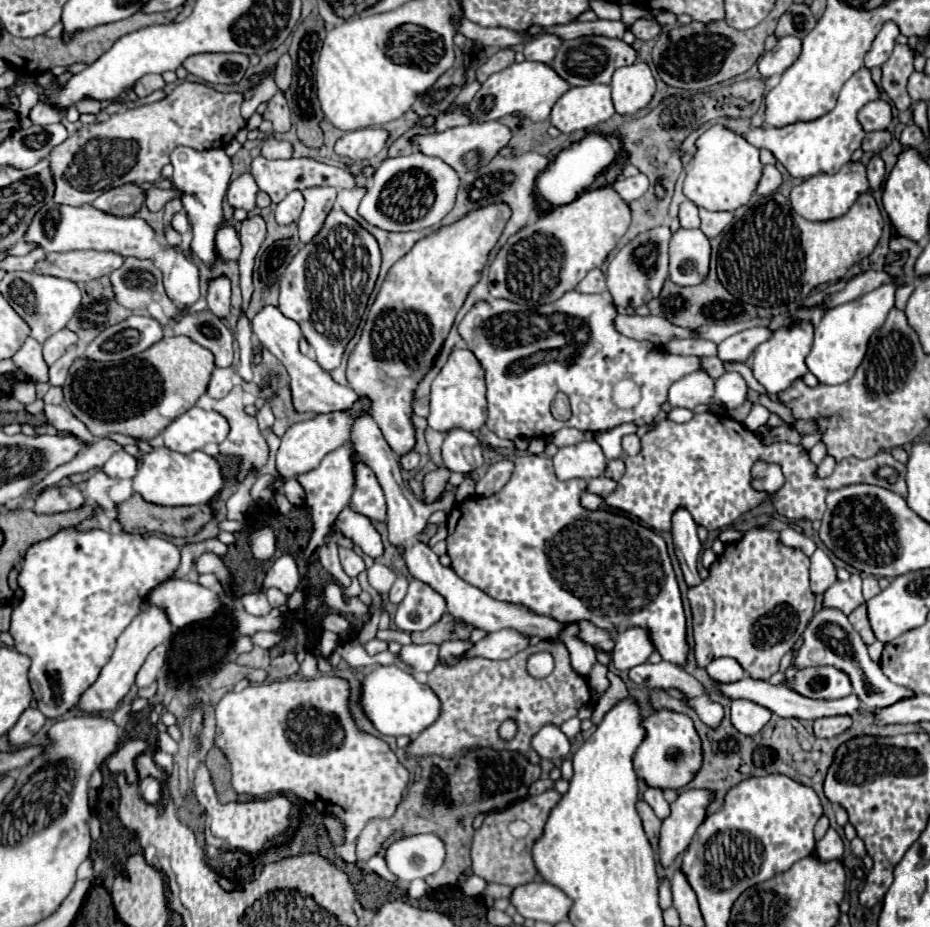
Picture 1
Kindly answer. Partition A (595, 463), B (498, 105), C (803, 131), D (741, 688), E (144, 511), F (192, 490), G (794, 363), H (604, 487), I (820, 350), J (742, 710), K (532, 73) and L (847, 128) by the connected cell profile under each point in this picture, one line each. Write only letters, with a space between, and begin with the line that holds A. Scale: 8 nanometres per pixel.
A
B K
C L
D
E
F
G
H
I
J

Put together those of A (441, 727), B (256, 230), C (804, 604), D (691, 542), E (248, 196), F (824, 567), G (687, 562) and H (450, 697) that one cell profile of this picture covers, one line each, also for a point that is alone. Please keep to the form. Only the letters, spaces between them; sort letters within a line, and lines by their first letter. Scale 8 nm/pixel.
A H
B
C
D G
E
F

